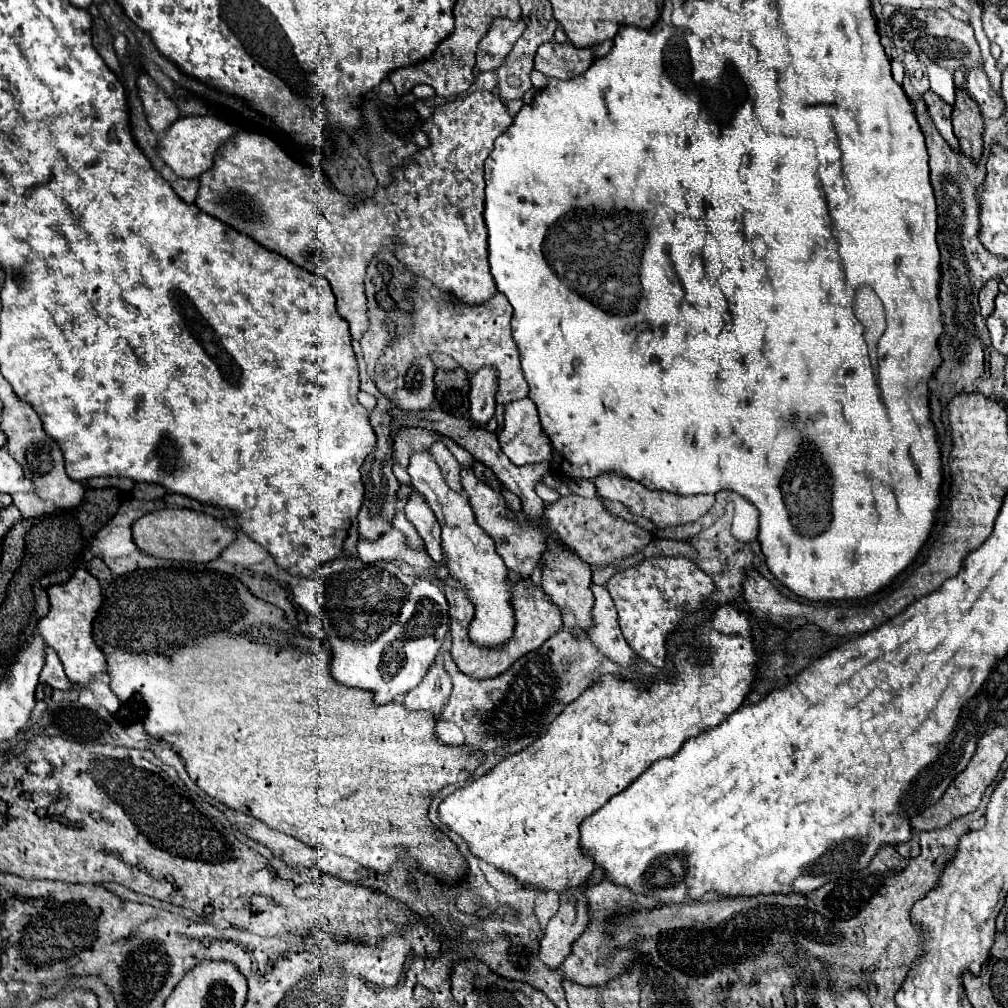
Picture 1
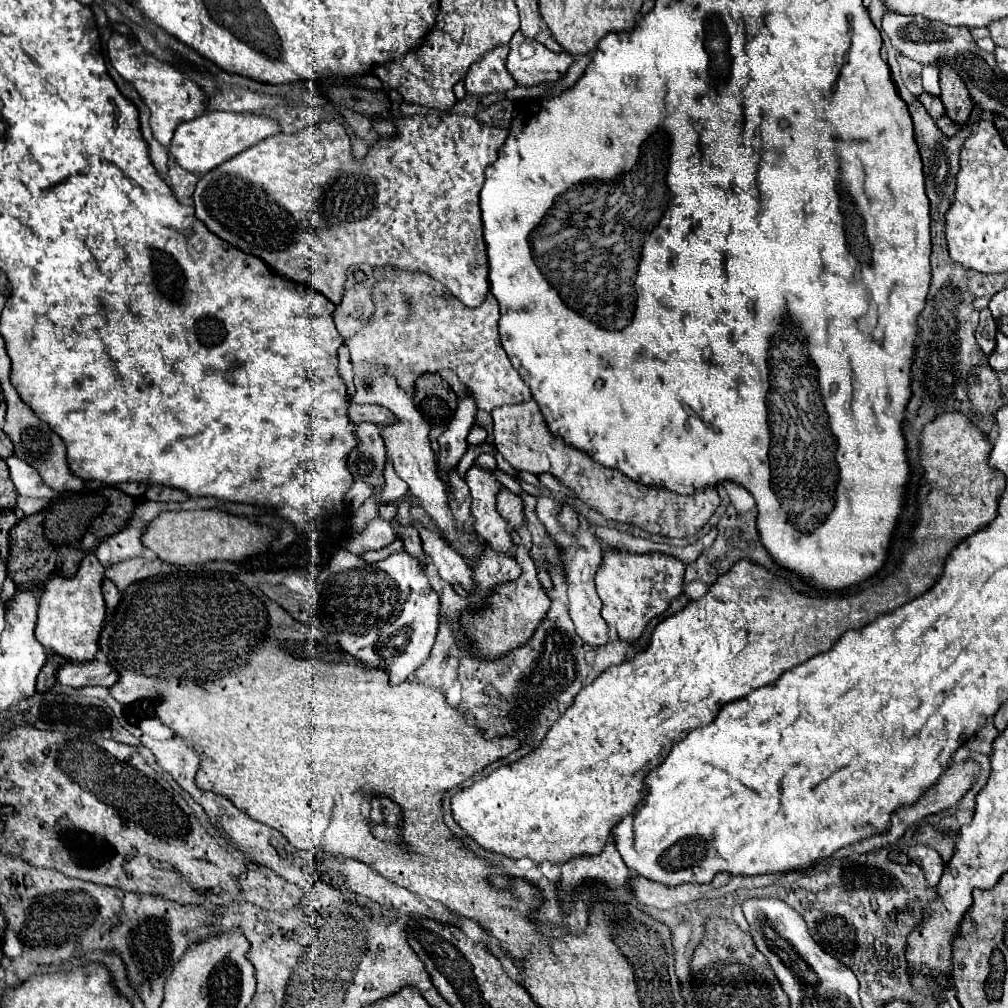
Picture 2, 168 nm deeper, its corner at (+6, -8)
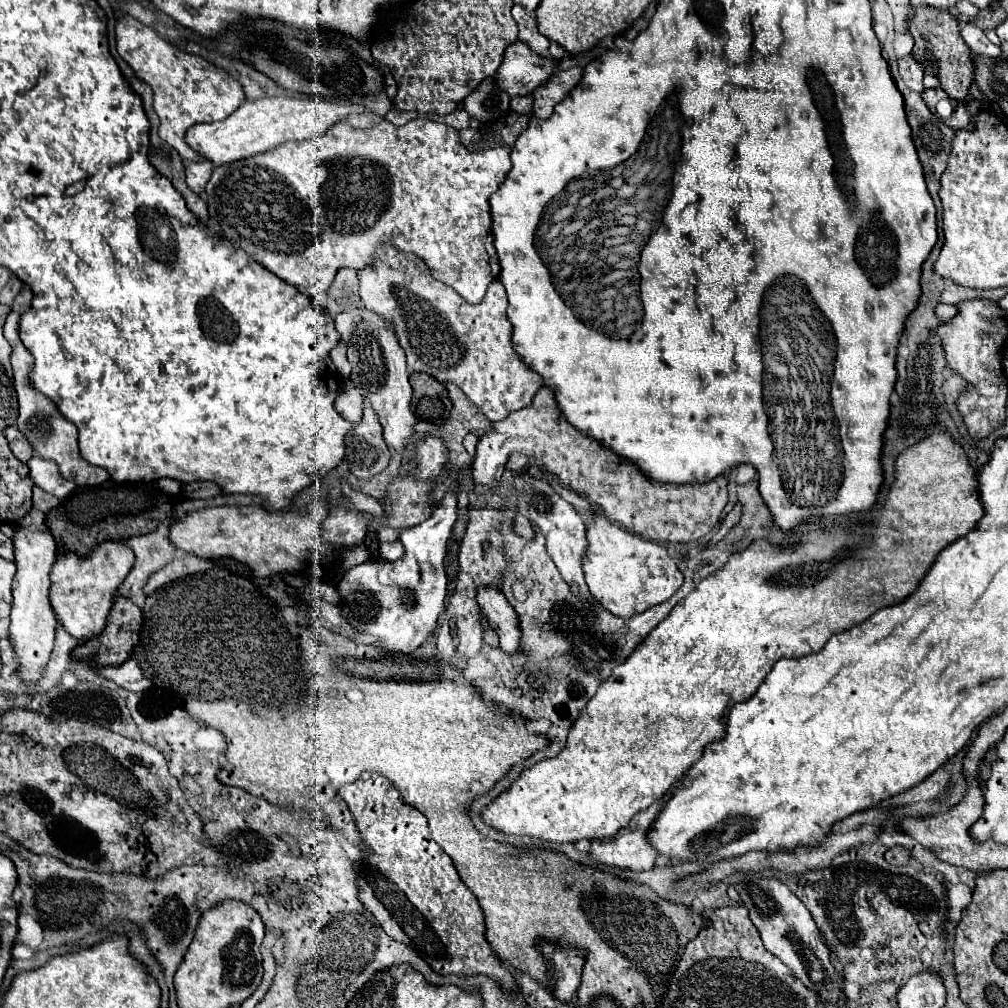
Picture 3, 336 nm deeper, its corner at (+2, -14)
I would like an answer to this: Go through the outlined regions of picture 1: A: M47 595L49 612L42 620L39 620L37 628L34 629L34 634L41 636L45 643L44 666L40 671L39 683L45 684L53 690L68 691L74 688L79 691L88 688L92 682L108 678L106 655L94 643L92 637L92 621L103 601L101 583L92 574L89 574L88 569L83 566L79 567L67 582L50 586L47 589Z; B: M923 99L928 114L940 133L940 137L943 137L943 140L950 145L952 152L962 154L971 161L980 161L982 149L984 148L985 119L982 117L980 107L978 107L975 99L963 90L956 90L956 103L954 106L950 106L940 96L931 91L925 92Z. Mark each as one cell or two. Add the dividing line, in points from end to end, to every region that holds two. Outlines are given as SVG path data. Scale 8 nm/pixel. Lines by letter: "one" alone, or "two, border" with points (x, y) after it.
A: two, border (45, 645), (50, 647), (55, 653), (62, 665), (63, 672), (73, 687)
B: two, border (953, 106), (951, 112), (952, 130), (961, 153)

